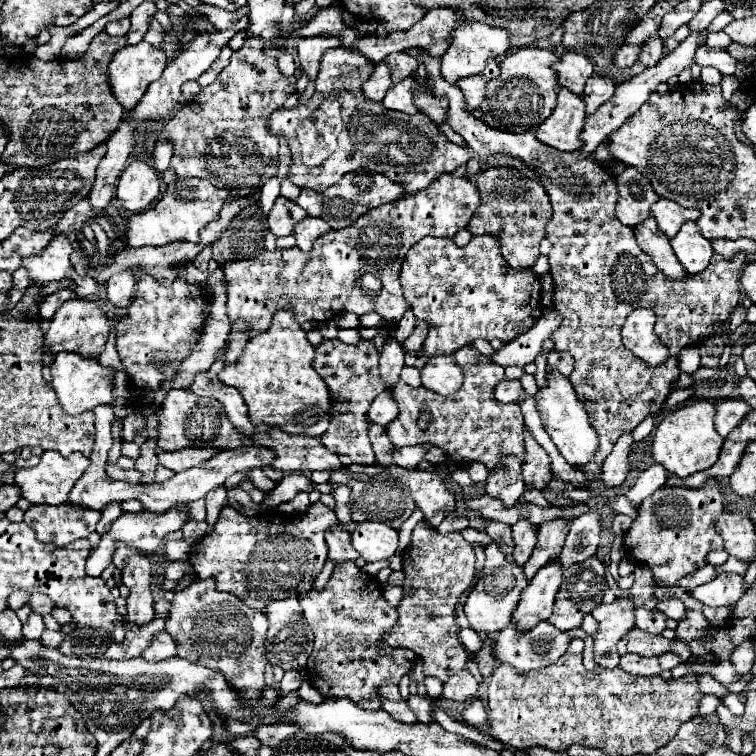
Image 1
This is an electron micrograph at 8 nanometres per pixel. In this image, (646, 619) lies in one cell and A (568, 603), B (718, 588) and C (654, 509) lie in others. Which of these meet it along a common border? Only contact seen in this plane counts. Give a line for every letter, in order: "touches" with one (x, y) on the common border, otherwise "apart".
A: apart
B: apart
C: apart

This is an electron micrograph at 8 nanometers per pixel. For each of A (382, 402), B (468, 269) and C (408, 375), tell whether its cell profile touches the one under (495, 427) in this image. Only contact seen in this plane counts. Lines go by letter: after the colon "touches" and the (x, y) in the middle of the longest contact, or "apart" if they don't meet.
A: touches (397, 408)
B: touches (459, 348)
C: touches (409, 385)

